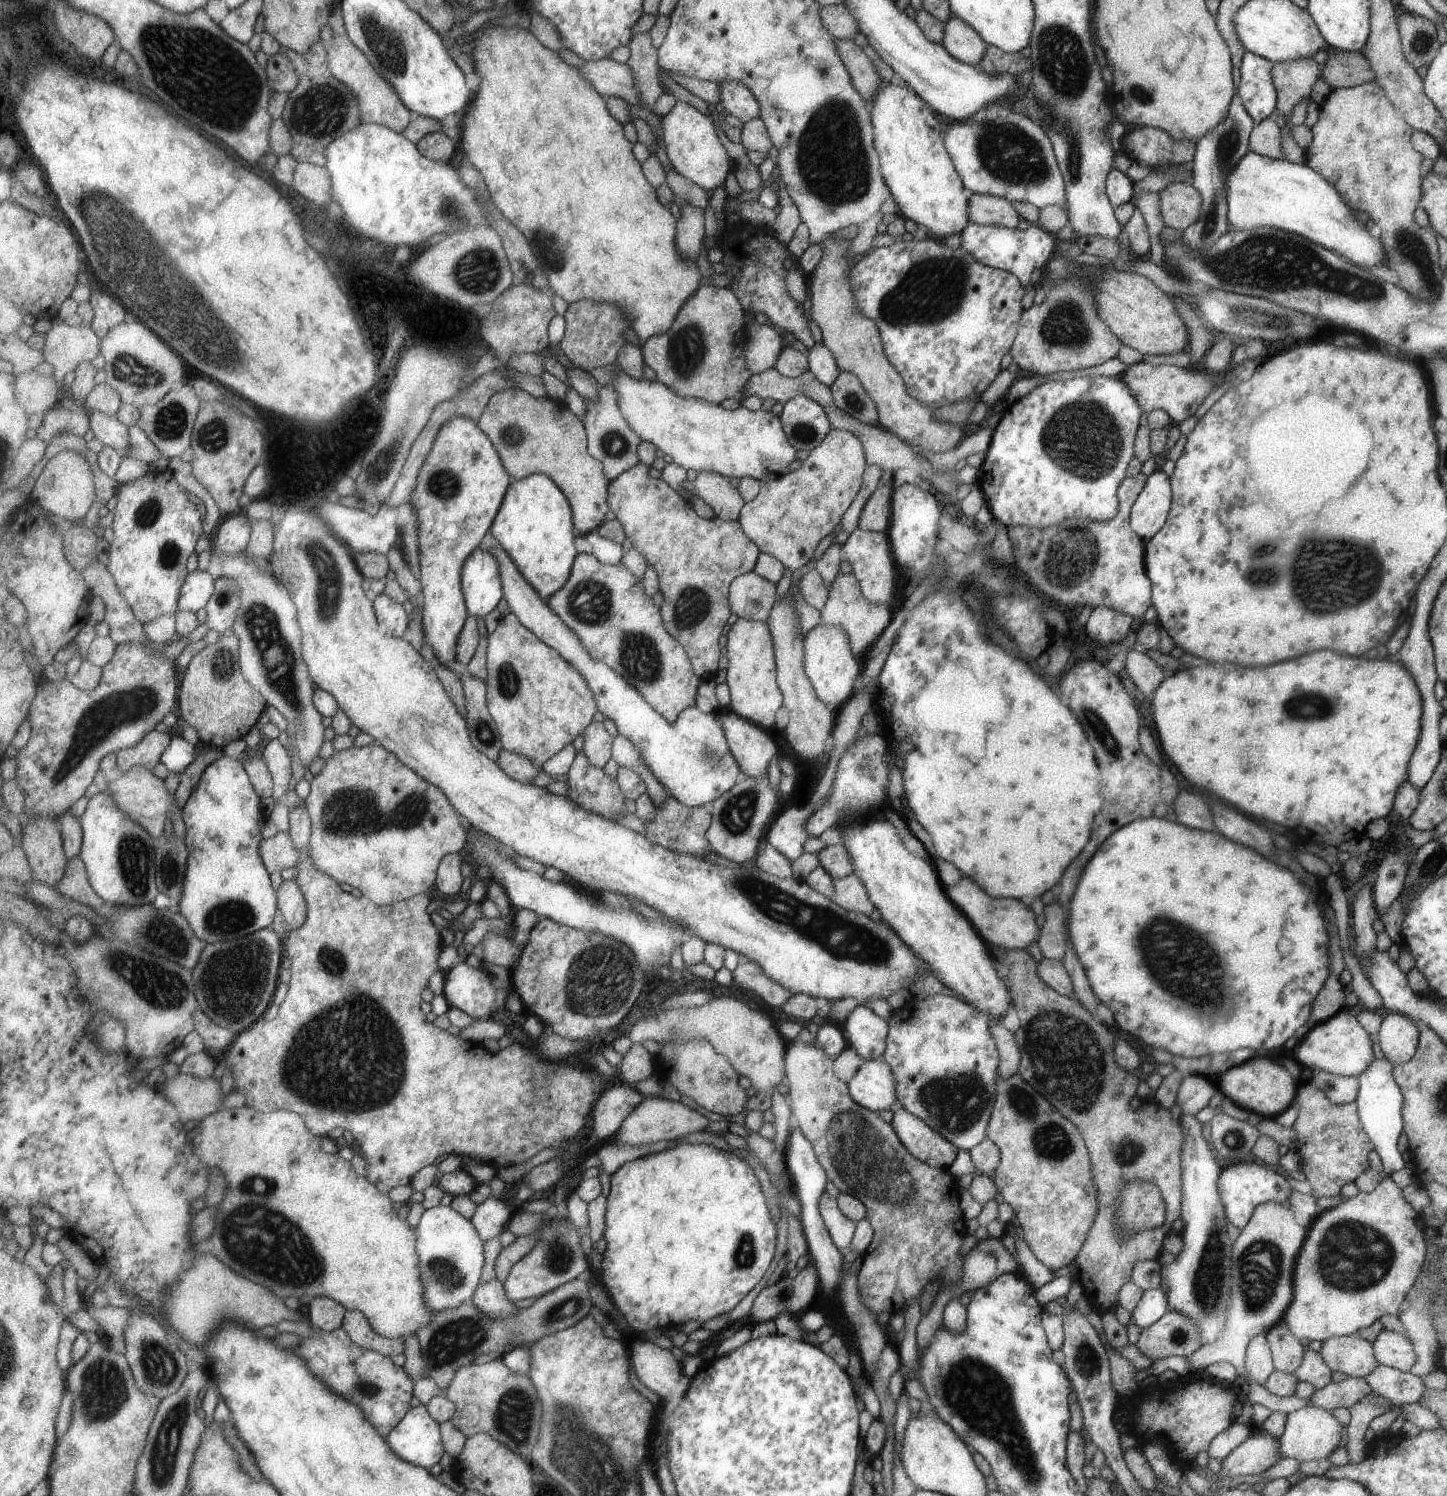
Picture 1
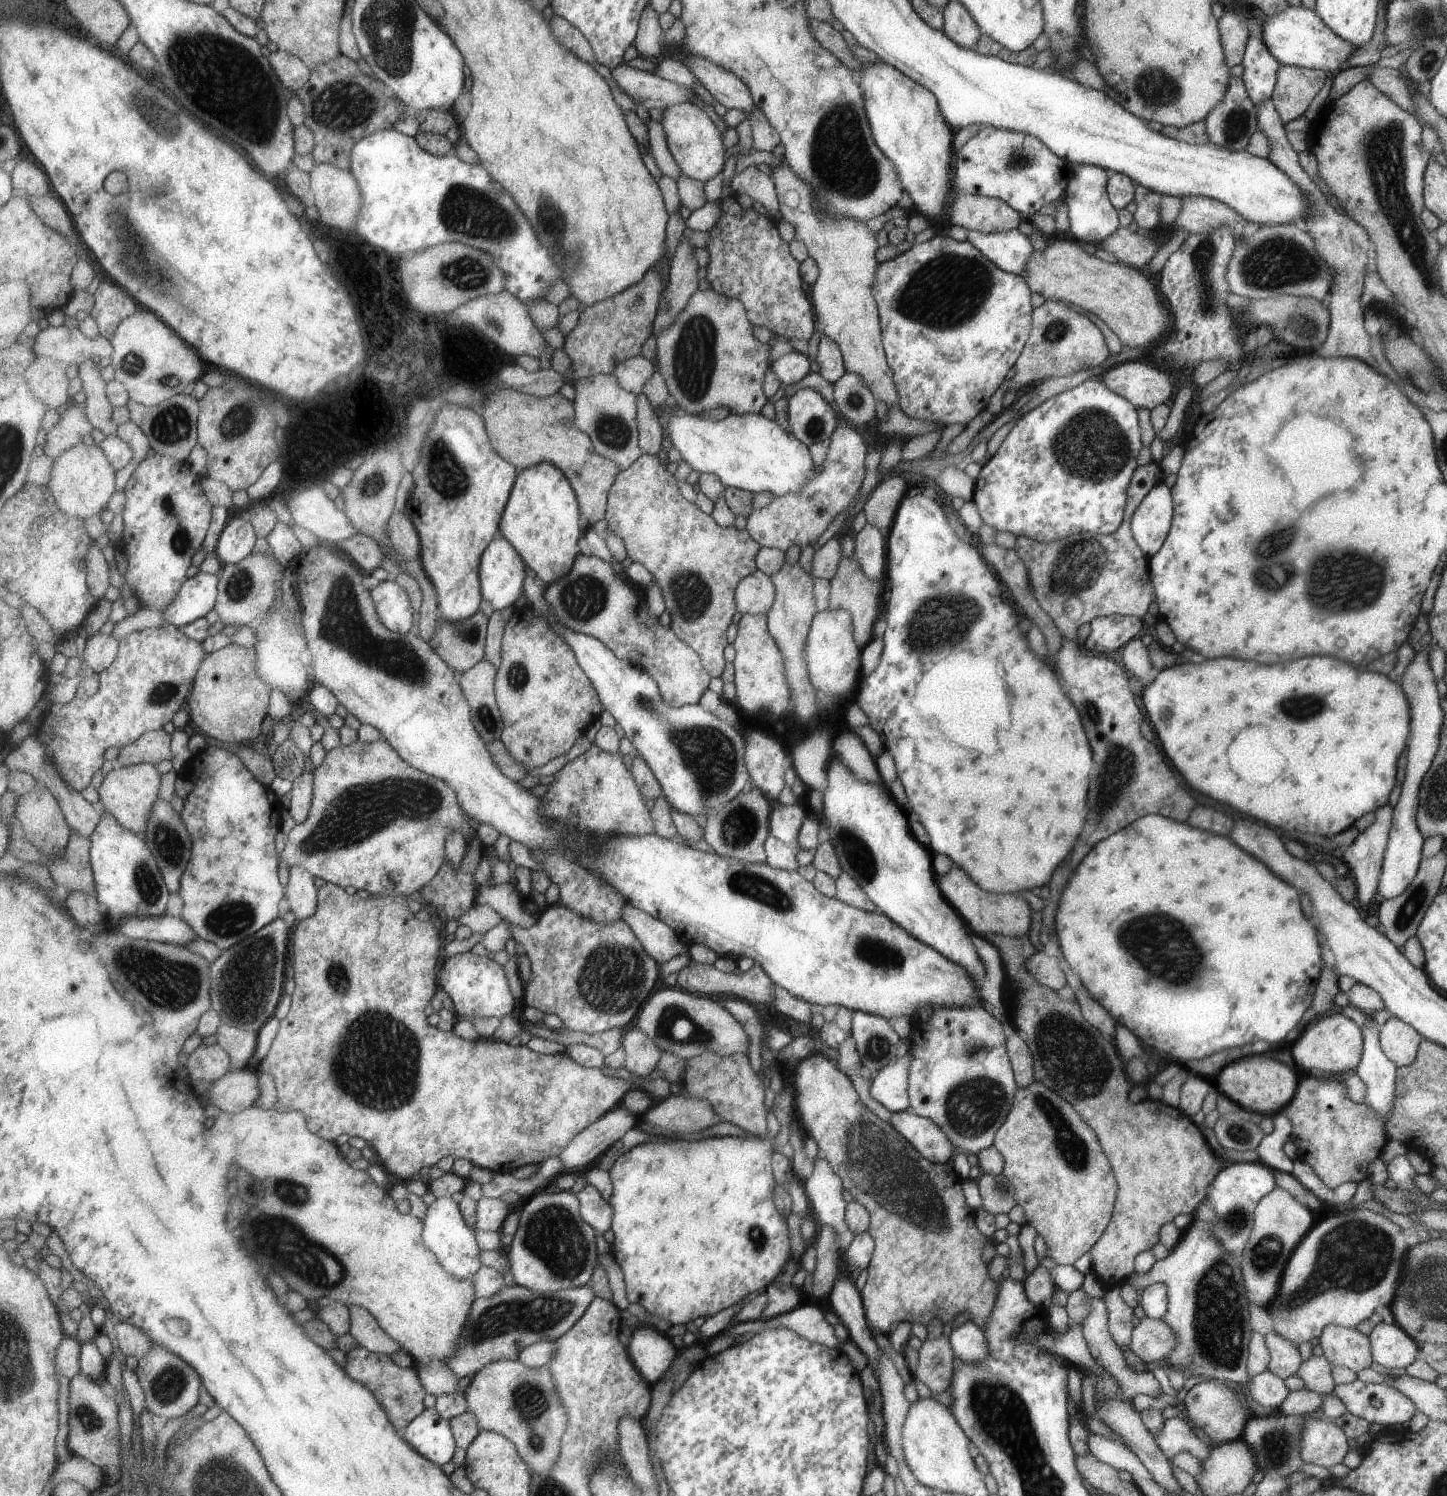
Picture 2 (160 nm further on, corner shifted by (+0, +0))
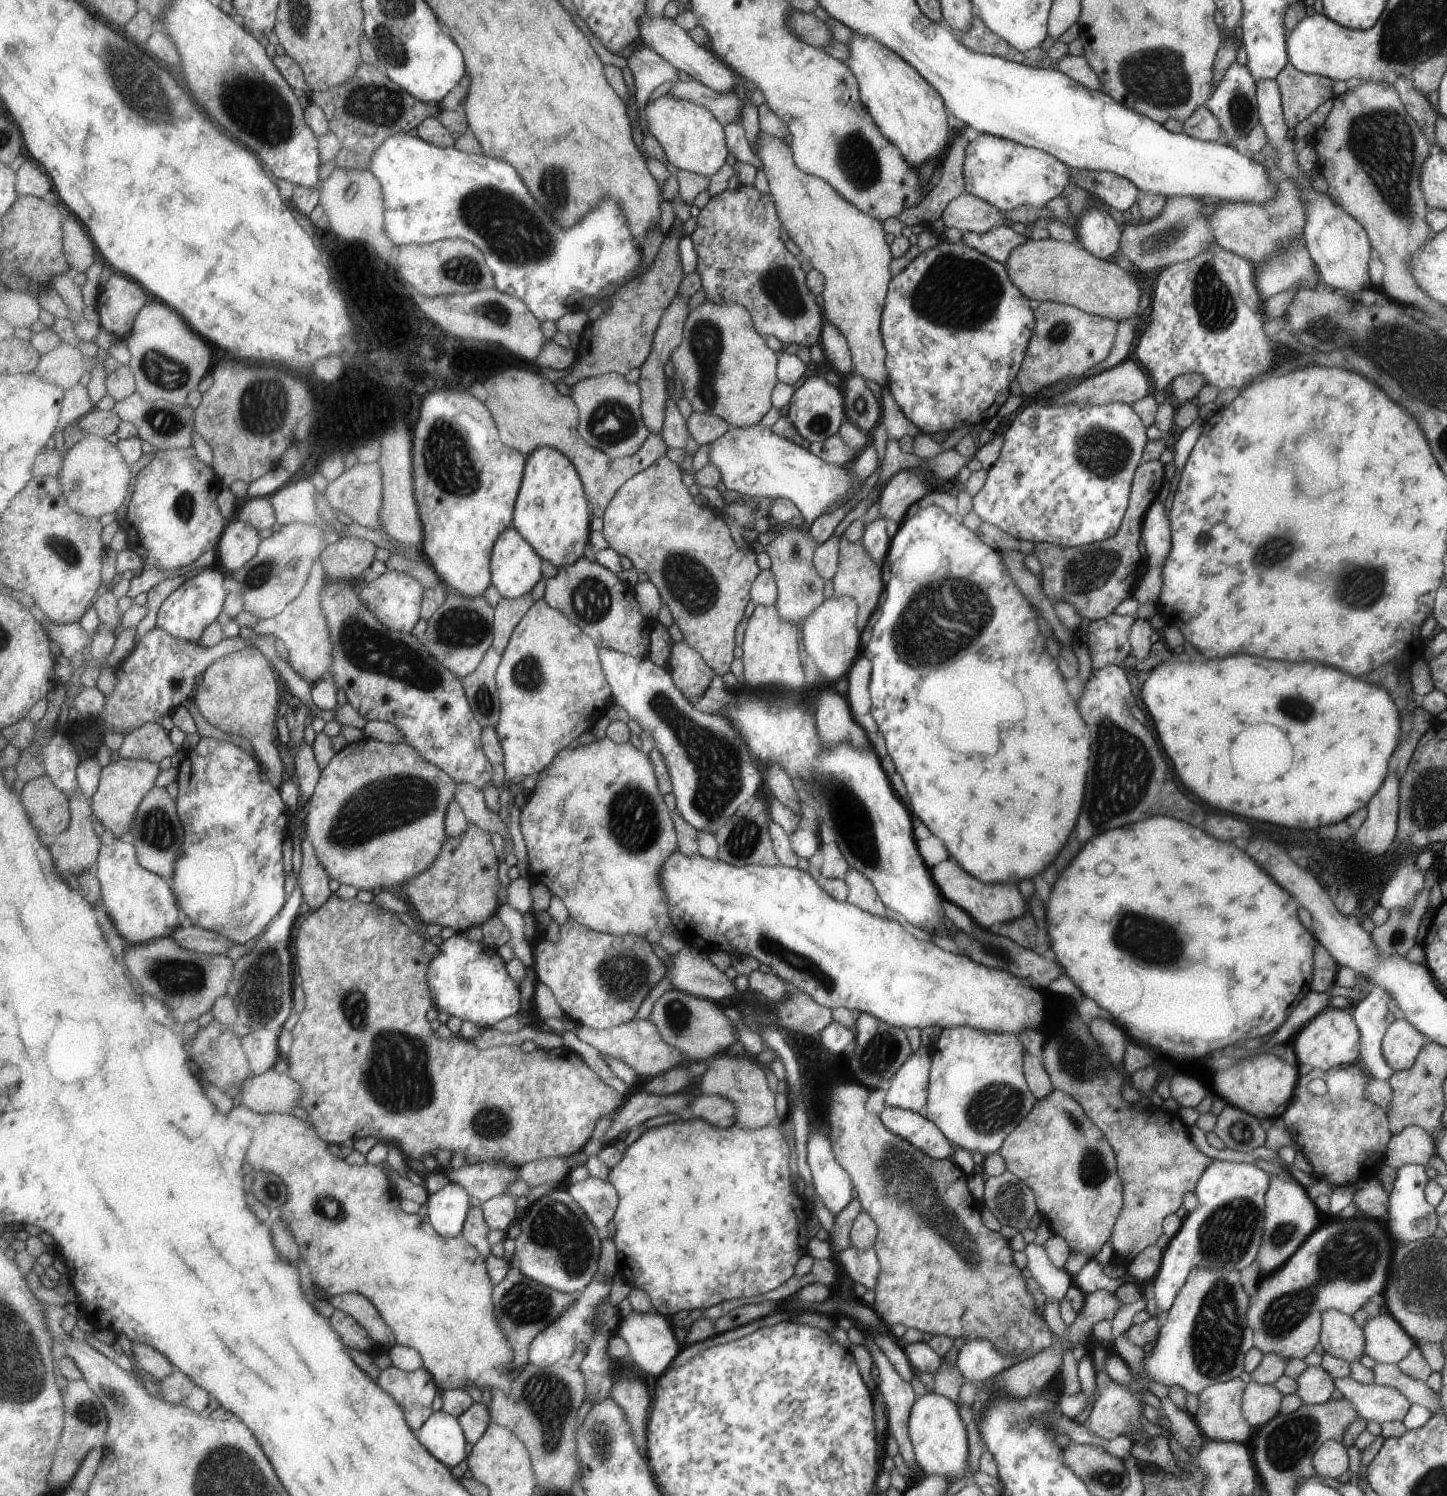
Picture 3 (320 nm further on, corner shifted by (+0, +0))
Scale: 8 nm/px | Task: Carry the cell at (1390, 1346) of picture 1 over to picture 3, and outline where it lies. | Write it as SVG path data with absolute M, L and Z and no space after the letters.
M1388 1313L1367 1319L1364 1331L1364 1354L1376 1363L1397 1364L1408 1356L1415 1340Z

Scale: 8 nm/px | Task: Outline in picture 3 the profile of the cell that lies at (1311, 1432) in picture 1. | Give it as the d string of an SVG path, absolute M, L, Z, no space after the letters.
M1326 1440L1312 1456L1312 1465L1321 1478L1337 1478L1347 1470L1347 1454L1341 1443Z

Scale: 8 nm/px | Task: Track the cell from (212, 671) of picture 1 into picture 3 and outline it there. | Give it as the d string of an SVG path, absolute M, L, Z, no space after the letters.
M249 647L218 658L201 674L194 695L199 712L211 725L225 733L242 736L251 743L256 750L258 761L277 787L286 780L283 760L277 750L277 714L281 698L279 677L265 654L256 647Z

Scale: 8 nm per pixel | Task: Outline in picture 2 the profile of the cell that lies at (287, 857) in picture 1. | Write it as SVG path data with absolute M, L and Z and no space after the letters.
M380 738L374 743L354 742L350 745L340 744L333 750L327 753L324 763L318 766L314 771L314 797L312 800L312 807L306 821L297 823L295 828L287 835L285 847L279 854L280 862L289 868L294 866L302 866L309 870L315 876L322 878L327 883L333 883L337 886L347 888L353 886L356 890L367 890L372 895L385 896L399 896L404 895L408 898L417 898L419 891L430 881L435 878L435 875L441 870L444 862L447 860L446 856L446 842L448 834L451 831L463 831L467 842L475 836L475 826L471 823L467 824L463 818L464 808L461 806L460 800L456 790L446 781L440 778L428 775L425 771L419 770L417 767L411 766L399 753L398 750L385 738Z

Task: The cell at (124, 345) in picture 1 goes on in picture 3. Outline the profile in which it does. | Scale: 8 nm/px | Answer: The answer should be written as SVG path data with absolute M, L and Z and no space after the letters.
M155 300L145 305L127 340L132 354L129 366L136 378L137 391L145 400L185 405L205 374L211 373L213 350L209 342L192 329L179 311L163 301Z

